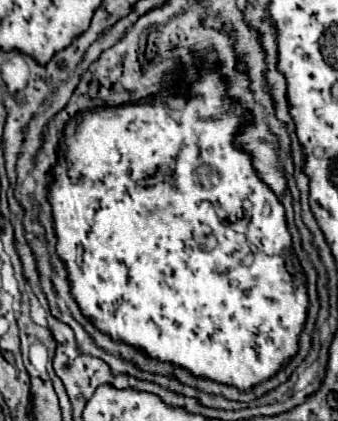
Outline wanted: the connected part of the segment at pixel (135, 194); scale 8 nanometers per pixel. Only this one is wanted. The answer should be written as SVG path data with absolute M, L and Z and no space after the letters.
M207 63L203 65L201 79L189 87L187 101L183 101L185 97L177 97L175 93L177 89L169 89L149 103L139 101L113 109L95 109L75 117L67 125L63 151L59 155L57 165L53 167L53 181L49 185L49 201L53 205L53 219L57 231L57 253L69 269L69 281L77 303L103 333L109 333L113 339L135 345L155 359L177 363L197 377L209 377L219 383L235 385L237 389L247 391L253 385L277 373L297 353L299 333L307 319L305 275L291 249L291 237L287 231L283 205L279 203L275 193L257 177L257 173L251 167L249 155L233 145L235 131L241 123L249 121L247 111L243 111L243 107L237 101L225 97L221 75L215 69L207 67Z

